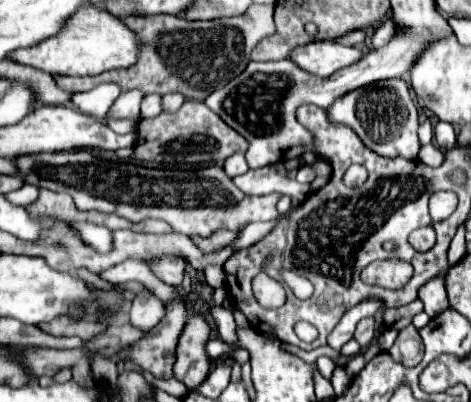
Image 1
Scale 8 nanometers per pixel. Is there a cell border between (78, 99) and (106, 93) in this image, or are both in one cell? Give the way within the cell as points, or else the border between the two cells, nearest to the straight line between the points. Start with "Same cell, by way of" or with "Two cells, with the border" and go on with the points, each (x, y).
Same cell, by way of (92, 99)

